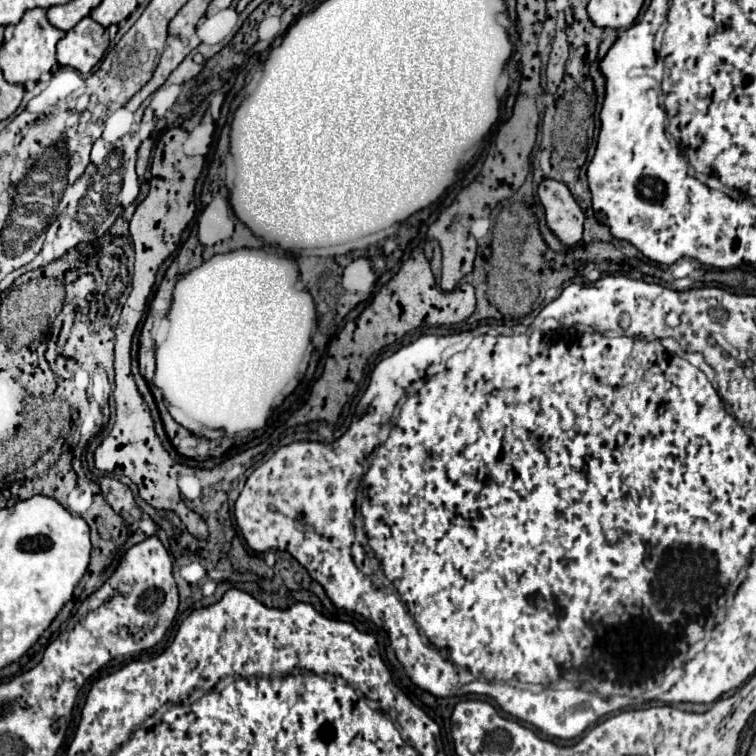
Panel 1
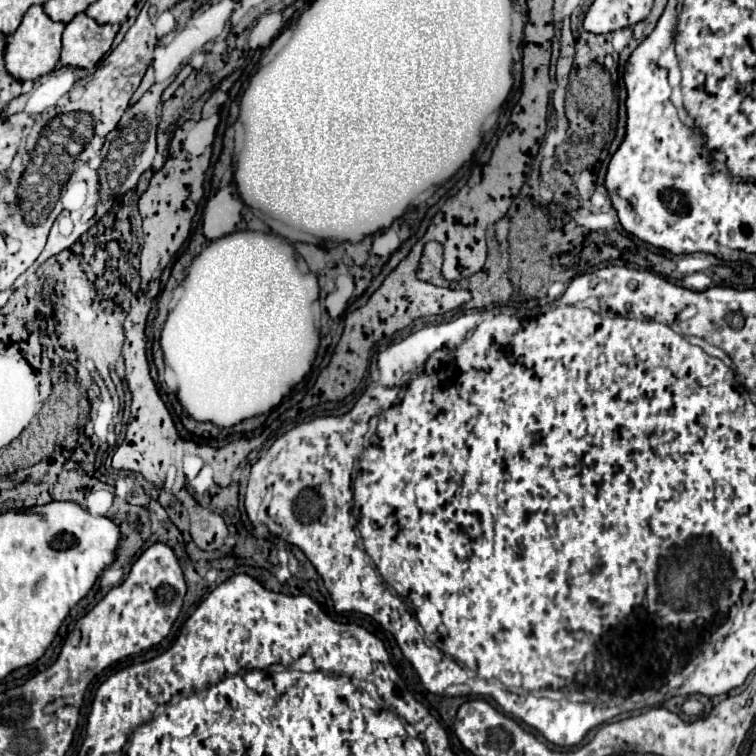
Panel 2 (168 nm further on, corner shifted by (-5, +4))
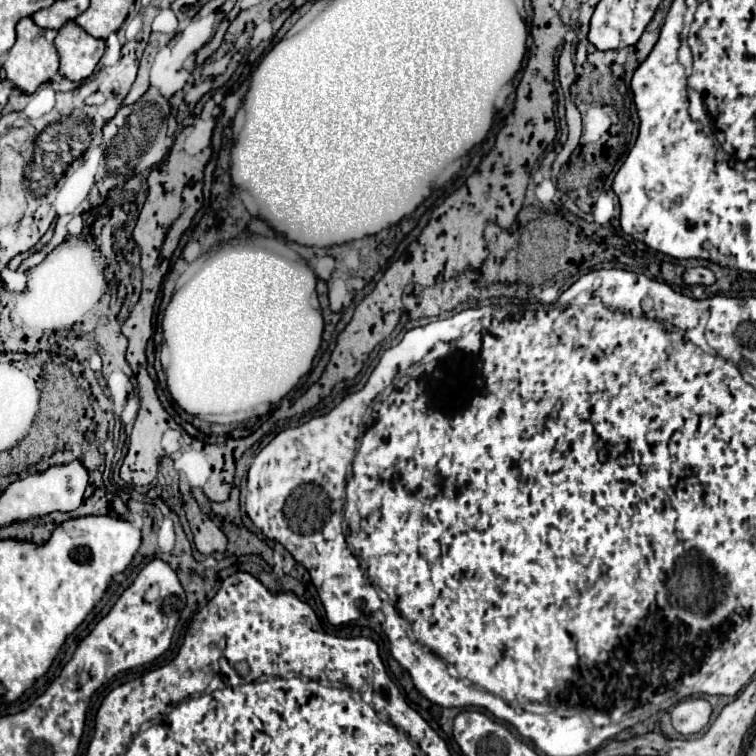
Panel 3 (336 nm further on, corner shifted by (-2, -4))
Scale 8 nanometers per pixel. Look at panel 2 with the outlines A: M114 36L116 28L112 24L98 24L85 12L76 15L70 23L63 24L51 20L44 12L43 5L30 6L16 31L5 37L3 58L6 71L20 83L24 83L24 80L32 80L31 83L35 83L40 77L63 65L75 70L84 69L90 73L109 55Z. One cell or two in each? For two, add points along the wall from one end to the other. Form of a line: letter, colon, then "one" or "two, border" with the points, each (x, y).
A: two, border (66, 24), (60, 36), (61, 49), (58, 61), (60, 65)

